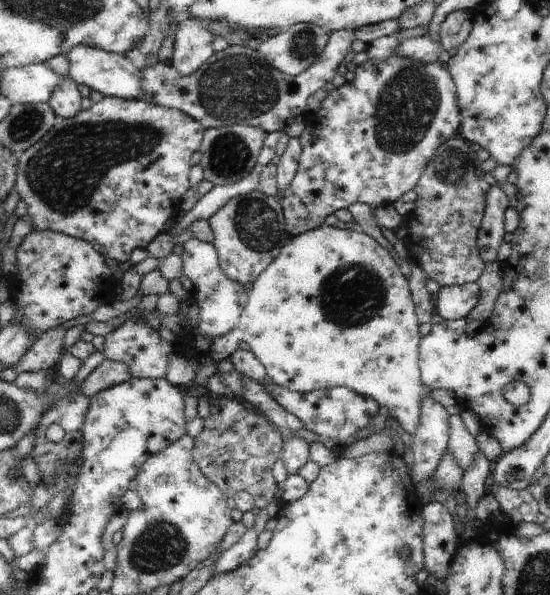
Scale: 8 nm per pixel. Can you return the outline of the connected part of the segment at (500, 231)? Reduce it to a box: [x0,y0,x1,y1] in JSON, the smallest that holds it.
[478,185,510,267]

